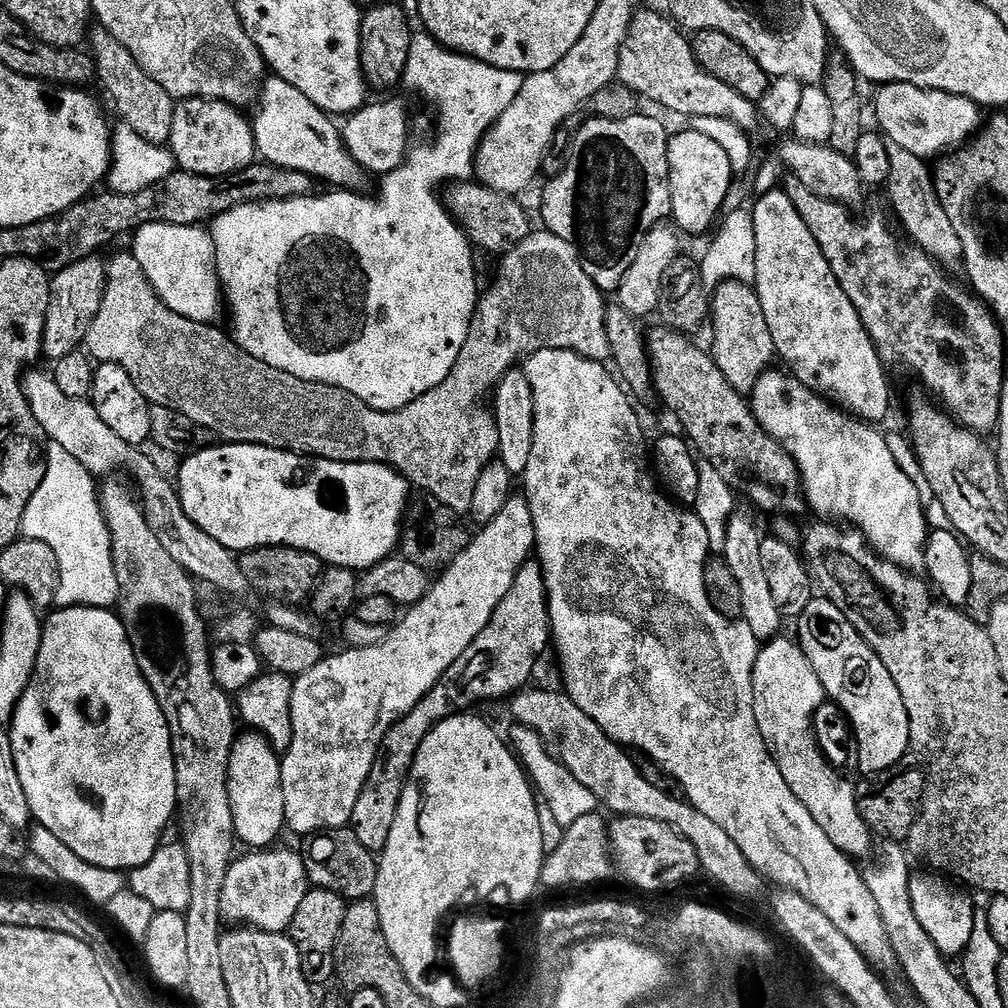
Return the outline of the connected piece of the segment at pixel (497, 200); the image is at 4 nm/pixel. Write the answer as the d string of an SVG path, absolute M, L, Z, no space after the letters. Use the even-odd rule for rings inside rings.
M452 182L443 189L442 199L448 213L456 219L456 225L462 229L477 249L484 252L503 254L521 247L534 224L528 221L528 212L519 203L517 197L494 192L478 182Z

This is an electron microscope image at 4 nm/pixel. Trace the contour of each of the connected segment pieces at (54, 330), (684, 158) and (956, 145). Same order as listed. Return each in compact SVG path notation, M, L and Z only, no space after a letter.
M93 254L66 266L61 272L51 277L50 306L46 310L44 326L43 359L49 362L58 361L71 352L77 351L84 344L88 327L98 314L104 297L104 287L108 285L108 269L105 261Z
M687 130L677 136L675 133L668 141L668 177L672 203L671 219L676 220L675 227L681 233L689 232L692 236L700 236L708 231L711 233L728 204L728 193L734 188L734 173L730 158L726 158L726 150L722 150L722 146L708 138L705 132Z
M885 84L877 92L880 92L876 96L879 131L891 143L902 146L902 150L910 150L910 154L925 162L931 161L931 156L940 158L949 150L959 149L976 135L982 124L981 105L965 96L909 84Z

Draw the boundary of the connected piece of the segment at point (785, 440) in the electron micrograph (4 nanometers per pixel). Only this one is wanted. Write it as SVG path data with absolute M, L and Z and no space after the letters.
M769 370L762 374L762 378L758 378L758 382L754 386L754 390L750 394L750 403L752 412L758 418L758 422L766 430L766 434L770 434L781 446L784 451L792 456L792 461L796 464L796 468L800 471L800 483L807 504L807 507L817 512L817 517L827 518L832 522L841 522L840 520L849 520L851 527L855 531L864 533L864 539L868 541L868 545L872 547L882 557L883 560L894 562L905 570L920 570L924 566L924 543L928 540L930 531L927 518L925 516L925 504L921 502L918 490L914 486L914 482L910 480L899 468L898 463L894 462L893 455L890 454L889 447L886 446L886 436L883 431L876 429L879 427L873 426L871 423L853 418L849 413L833 406L824 397L816 395L808 387L797 380L795 376L787 371L775 372Z

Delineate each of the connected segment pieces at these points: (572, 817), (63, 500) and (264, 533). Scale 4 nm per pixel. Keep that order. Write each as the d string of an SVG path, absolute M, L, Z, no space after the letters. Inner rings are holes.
M516 724L506 732L506 740L524 771L528 773L533 789L546 808L548 803L548 808L552 811L552 820L558 826L557 829L569 828L583 812L597 811L598 801L594 798L594 794L590 794L590 790L586 790L586 786L582 786L582 782L578 782L578 778L574 778L574 774L570 774L570 770L566 770L566 766L562 766L560 761L545 748L544 740L538 733L526 726Z
M47 445L42 486L34 490L34 498L30 498L30 506L26 506L20 530L29 540L46 542L46 546L54 550L54 558L58 558L60 585L56 591L56 608L111 609L119 601L112 535L100 509L97 481L74 454L66 454L62 446Z
M217 442L211 448L197 448L191 454L183 457L178 479L178 491L182 510L214 542L222 542L232 552L243 554L253 548L297 548L314 554L325 565L333 568L350 568L353 570L367 570L383 560L389 559L400 547L400 533L404 526L404 518L410 503L410 485L405 476L401 476L395 468L387 468L384 464L343 464L333 460L318 460L310 456L300 456L296 452L283 452L277 448L267 448L257 444L229 444Z

